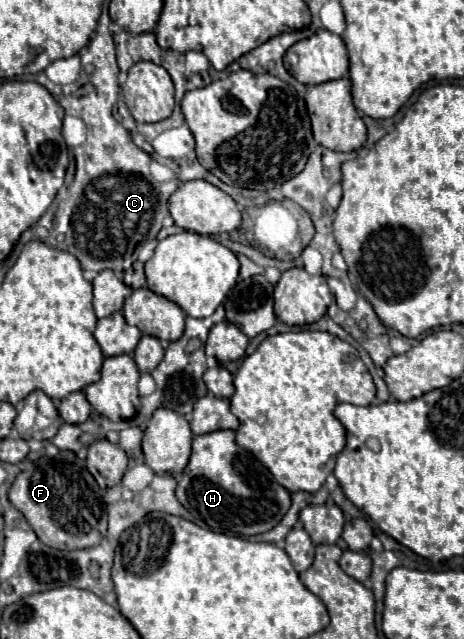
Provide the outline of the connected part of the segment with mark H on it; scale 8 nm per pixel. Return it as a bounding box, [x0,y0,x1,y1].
[176,430,290,536]

